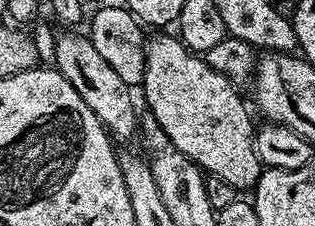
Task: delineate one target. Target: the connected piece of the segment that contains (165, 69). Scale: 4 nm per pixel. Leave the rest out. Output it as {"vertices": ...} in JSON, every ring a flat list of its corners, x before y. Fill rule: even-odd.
{"vertices":[[158,32,146,44,146,71,142,81,141,93,146,93,146,102,150,105,149,113,158,122,158,127,166,133,168,140,184,152,199,170,209,177,224,180,224,184,232,184,235,192,253,191,260,180,264,169,258,159,258,150,254,147,256,122,250,119,242,98,238,95,239,87,234,85,225,75,209,66,205,57,199,56,186,47,182,39,170,32]]}

